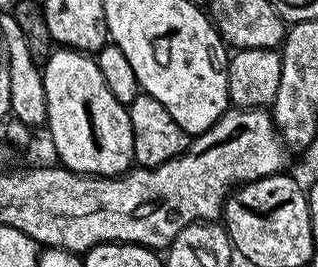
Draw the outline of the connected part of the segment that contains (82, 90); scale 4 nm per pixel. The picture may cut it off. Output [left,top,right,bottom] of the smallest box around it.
[42,48,134,178]

